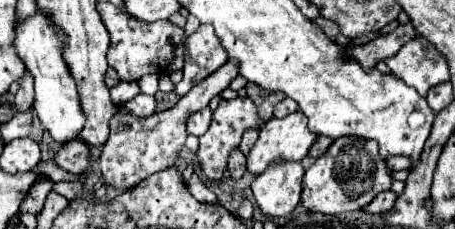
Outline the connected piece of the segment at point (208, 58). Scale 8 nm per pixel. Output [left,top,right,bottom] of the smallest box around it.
[174,24,226,96]

